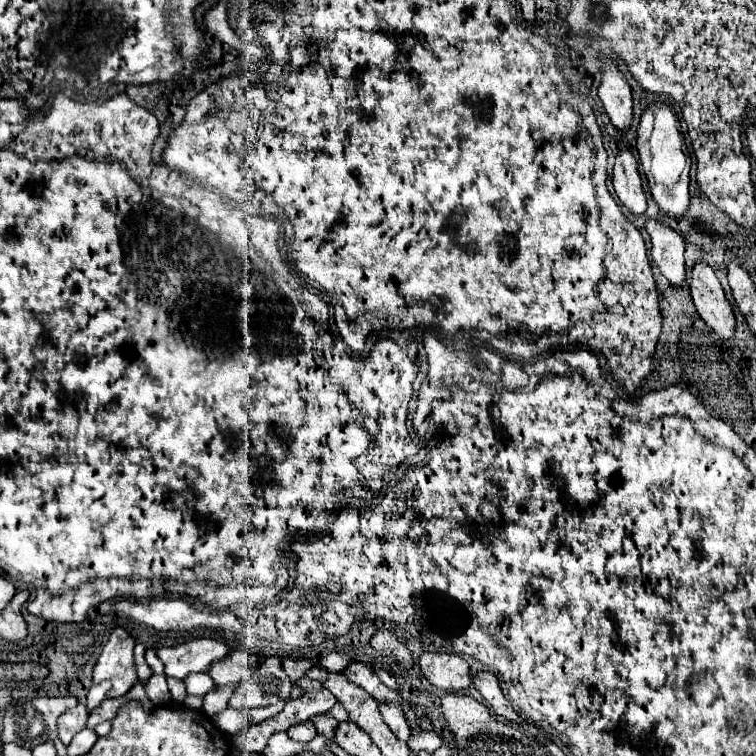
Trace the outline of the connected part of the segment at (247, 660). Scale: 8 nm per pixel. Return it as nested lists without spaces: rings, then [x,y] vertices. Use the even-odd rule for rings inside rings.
[[[233,651],[225,661],[217,661],[209,675],[217,681],[217,685],[237,687],[243,679],[249,677],[259,667],[259,659],[247,651]]]

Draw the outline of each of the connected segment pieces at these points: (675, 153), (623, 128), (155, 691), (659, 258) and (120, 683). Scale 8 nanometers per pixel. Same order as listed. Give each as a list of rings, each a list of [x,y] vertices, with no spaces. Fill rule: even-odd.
[[[667,103],[655,105],[655,129],[653,129],[653,111],[645,111],[637,131],[637,151],[639,151],[640,165],[648,180],[653,201],[669,217],[681,219],[689,209],[691,158],[685,145],[685,137],[679,127],[679,119],[675,117],[671,105]],[[649,137],[651,137],[651,149],[649,149]]]
[[[601,57],[601,65],[603,65],[603,83],[599,87],[599,99],[605,107],[609,121],[621,133],[627,133],[631,129],[631,121],[633,121],[631,89],[627,85],[627,81],[623,79],[623,73],[619,71],[615,61]]]
[[[153,675],[147,681],[145,689],[147,689],[147,695],[149,695],[149,699],[151,699],[153,705],[165,705],[171,699],[167,683],[165,683],[165,675]]]
[[[655,219],[647,221],[647,233],[651,235],[653,263],[659,267],[659,271],[665,275],[665,279],[673,289],[683,287],[685,285],[685,259],[683,259],[685,243],[681,235]]]
[[[115,627],[97,659],[93,683],[101,683],[105,679],[111,681],[111,699],[123,697],[137,683],[137,673],[133,669],[133,647],[135,639],[123,627]]]

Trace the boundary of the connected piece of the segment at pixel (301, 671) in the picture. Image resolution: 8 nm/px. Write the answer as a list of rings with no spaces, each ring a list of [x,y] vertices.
[[[285,659],[283,661],[283,669],[289,675],[291,683],[297,683],[299,679],[303,679],[311,667],[313,667],[313,663],[307,659]]]

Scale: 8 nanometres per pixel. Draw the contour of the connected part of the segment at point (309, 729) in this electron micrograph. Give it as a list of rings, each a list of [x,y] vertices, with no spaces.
[[[307,721],[307,723],[301,723],[301,725],[293,725],[287,735],[295,741],[308,743],[315,737],[315,723],[313,721]]]

